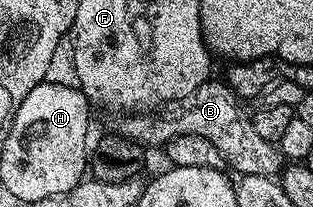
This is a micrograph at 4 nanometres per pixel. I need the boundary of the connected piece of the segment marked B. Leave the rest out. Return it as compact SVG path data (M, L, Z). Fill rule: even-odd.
M208 79L201 87L197 87L197 91L193 91L193 95L185 95L185 99L165 101L154 111L139 111L124 116L127 118L119 125L118 136L136 141L143 147L166 147L170 141L177 139L177 135L201 135L201 139L209 139L209 143L221 151L224 162L228 166L232 165L236 174L274 178L285 165L278 148L272 142L261 139L250 116L239 110L240 102L235 94L222 80L215 80Z

